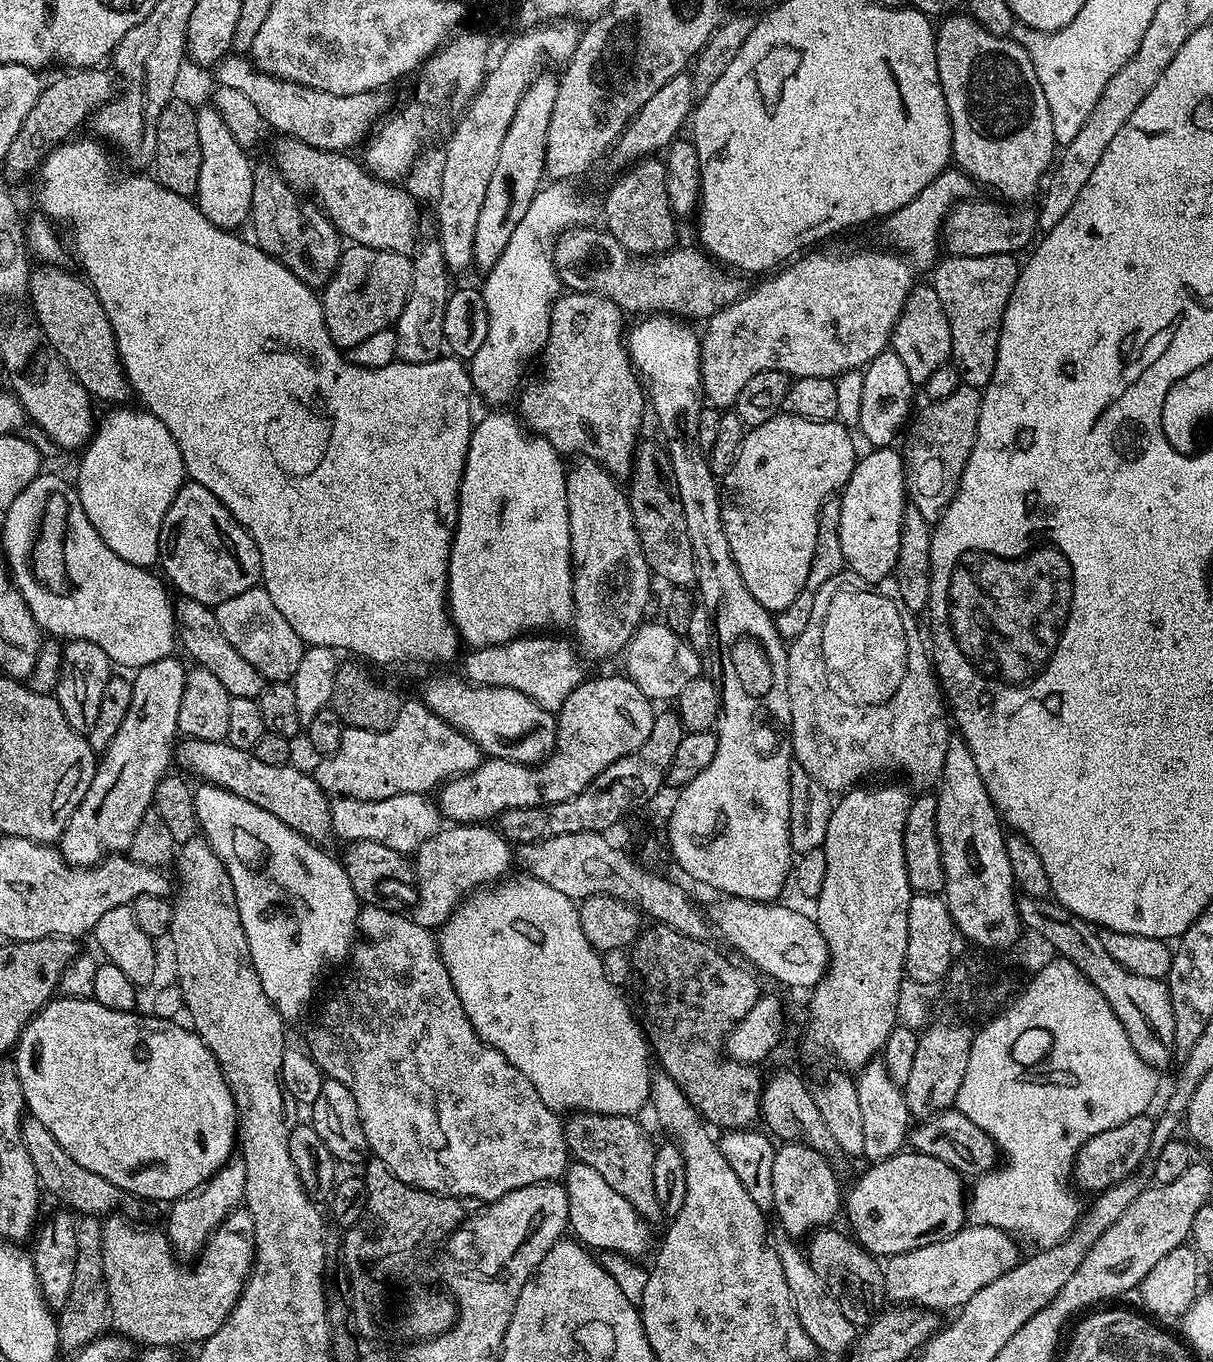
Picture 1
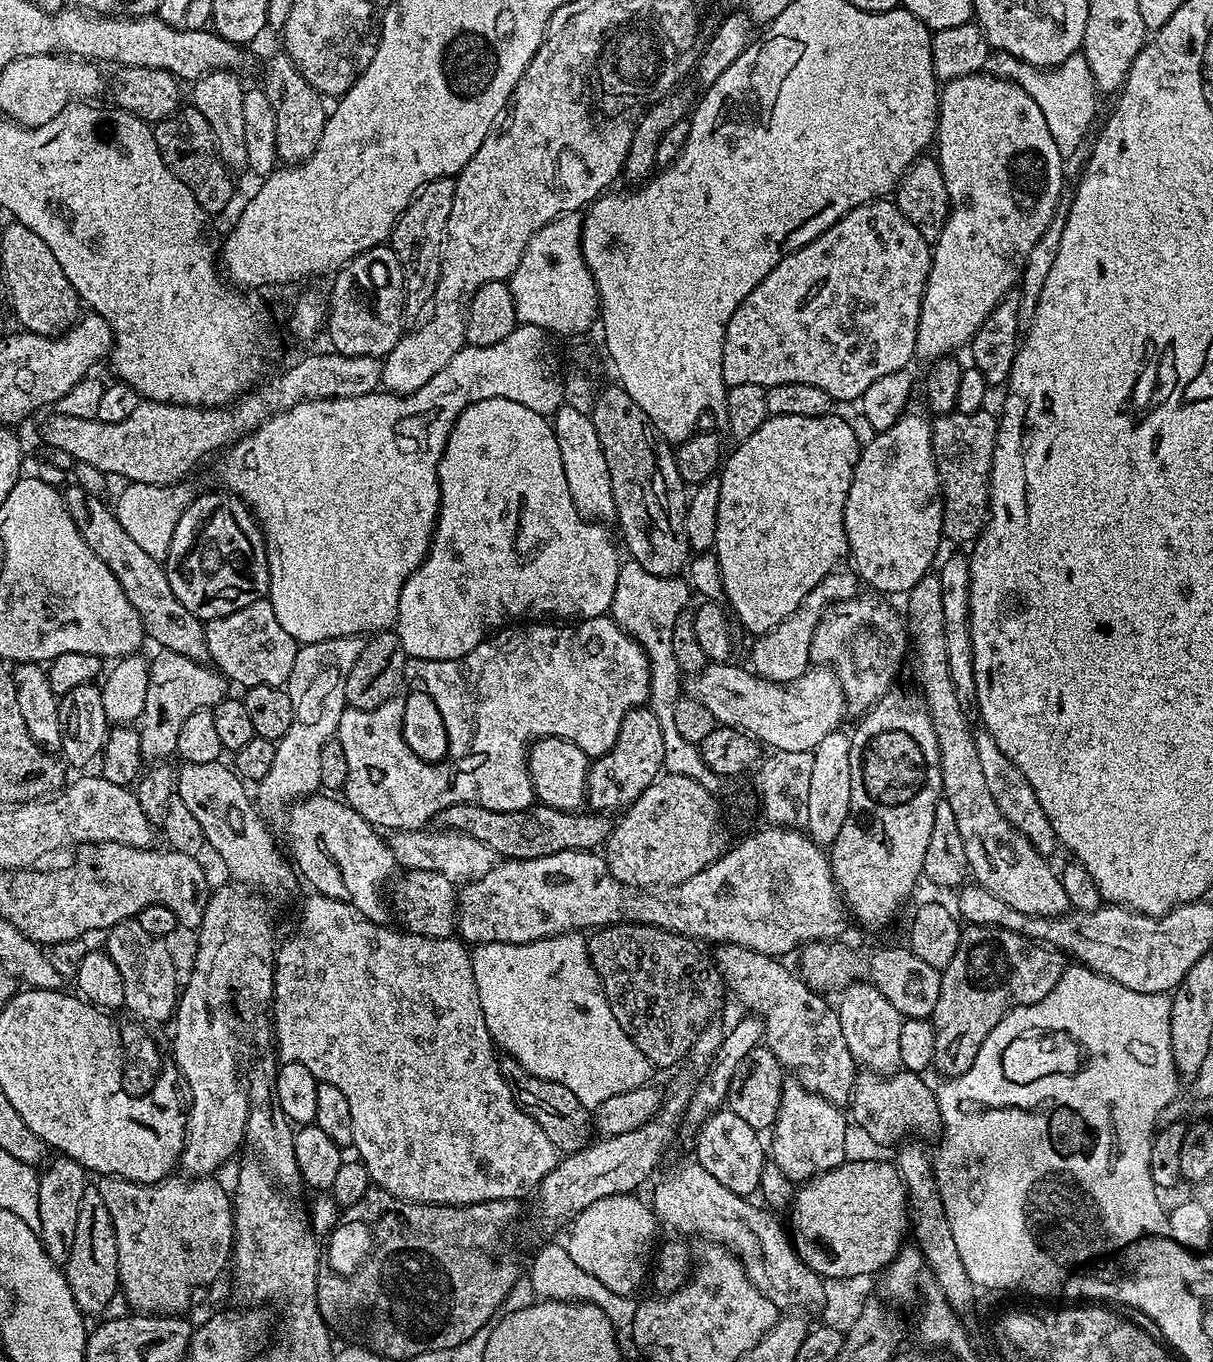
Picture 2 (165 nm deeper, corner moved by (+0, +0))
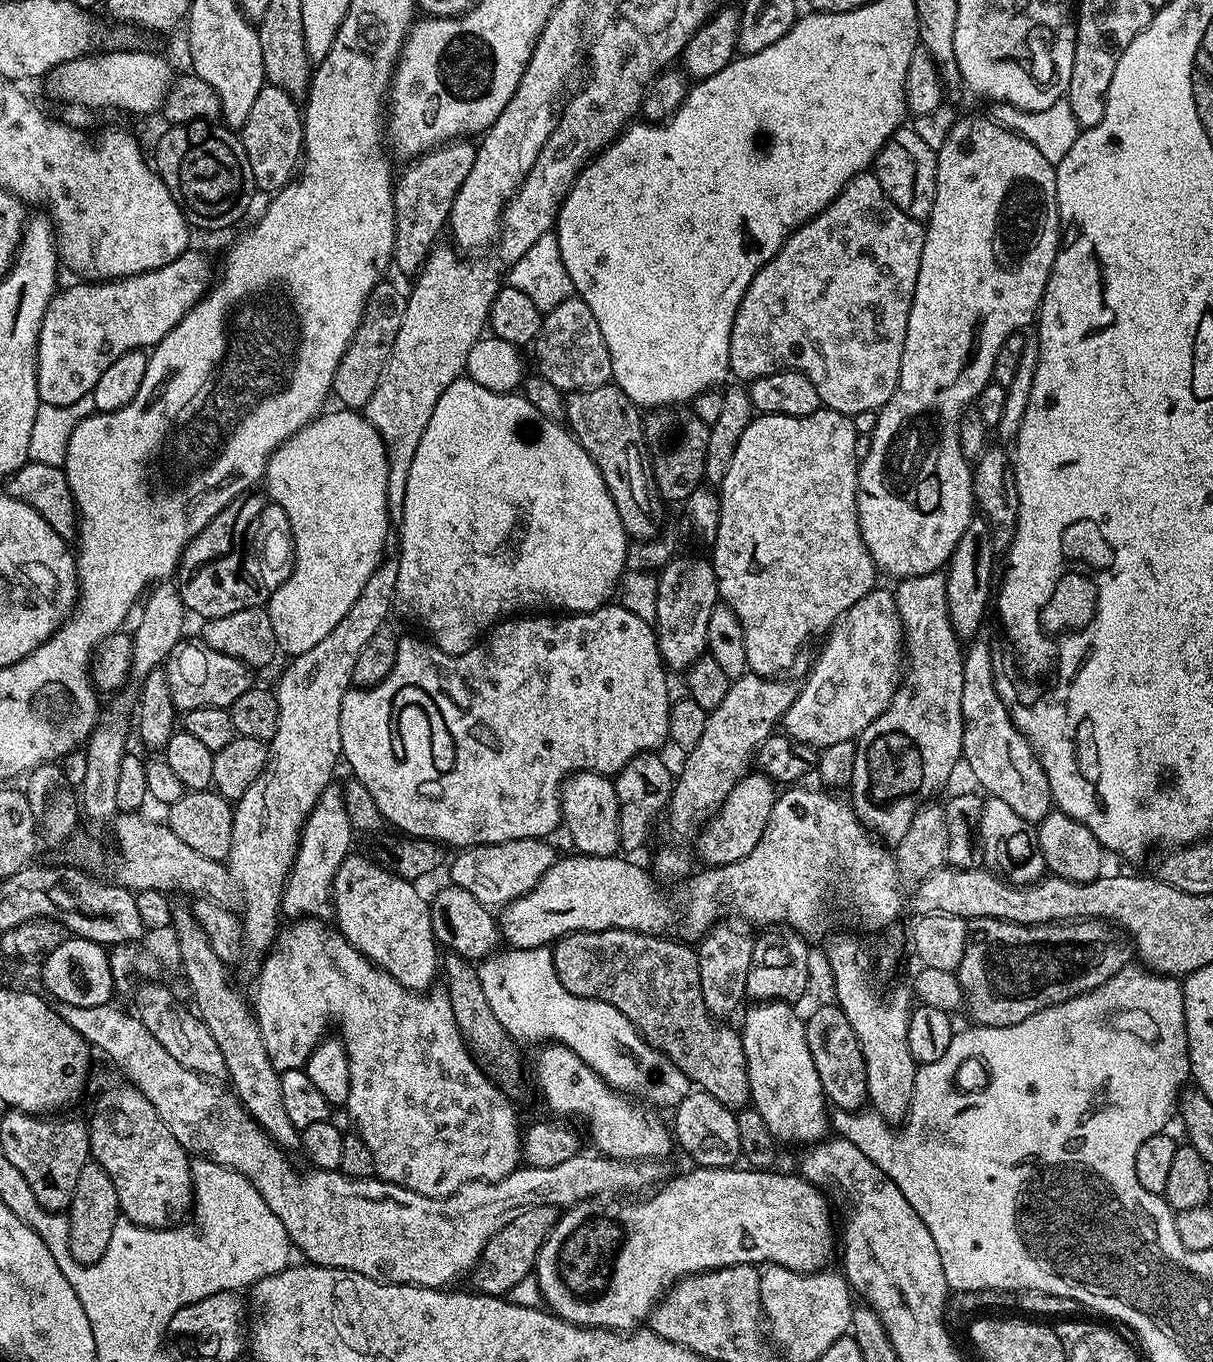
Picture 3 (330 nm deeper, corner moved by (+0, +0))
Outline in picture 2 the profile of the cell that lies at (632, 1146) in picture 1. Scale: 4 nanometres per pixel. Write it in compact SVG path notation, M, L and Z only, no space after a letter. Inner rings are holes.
M505 1055L500 1060L500 1073L510 1086L516 1105L526 1114L530 1114L530 1118L534 1118L534 1122L538 1122L538 1126L542 1126L546 1138L550 1138L550 1142L557 1150L564 1154L577 1152L579 1148L583 1148L585 1144L589 1143L589 1109L585 1108L582 1102L578 1102L578 1098L574 1098L574 1094L570 1094L570 1090L566 1090L566 1086L562 1086L562 1082L554 1082L530 1074L513 1056L509 1055Z

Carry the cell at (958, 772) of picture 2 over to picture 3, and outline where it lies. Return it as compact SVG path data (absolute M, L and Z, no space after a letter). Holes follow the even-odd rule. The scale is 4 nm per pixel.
M988 796L981 803L978 847L984 855L983 867L1009 884L1032 884L1045 875L1044 855L1036 841L1036 828L1018 818L1002 798Z

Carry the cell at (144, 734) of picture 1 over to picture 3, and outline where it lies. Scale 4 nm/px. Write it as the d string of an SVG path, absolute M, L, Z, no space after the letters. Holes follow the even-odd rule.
M200 638L180 639L170 650L163 669L170 686L170 698L181 713L199 708L231 709L232 704L238 698L242 698L242 694L246 694L246 690L254 687L253 669L238 658L230 658L206 646Z

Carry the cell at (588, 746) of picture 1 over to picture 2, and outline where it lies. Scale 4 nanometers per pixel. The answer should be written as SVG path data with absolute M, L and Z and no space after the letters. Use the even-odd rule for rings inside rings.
M647 706L633 708L626 718L622 718L622 730L618 730L614 746L589 763L587 807L596 814L623 813L639 798L642 790L646 790L646 786L655 782L663 767L662 729L658 727L658 718Z

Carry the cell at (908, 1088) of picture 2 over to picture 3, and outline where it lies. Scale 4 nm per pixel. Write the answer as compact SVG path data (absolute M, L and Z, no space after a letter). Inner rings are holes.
M824 1002L813 1008L816 1009L806 1016L804 1029L810 1058L814 1058L814 1070L818 1070L818 1082L822 1082L827 1103L842 1112L863 1109L868 1099L868 1087L858 1038L854 1038L854 1030L850 1030L850 1022L846 1022L846 1014L842 1014L839 1004Z

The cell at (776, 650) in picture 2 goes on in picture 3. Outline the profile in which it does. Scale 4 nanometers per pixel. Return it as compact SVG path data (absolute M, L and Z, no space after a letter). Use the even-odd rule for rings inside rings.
M745 674L729 683L726 698L722 698L722 703L708 712L706 730L702 730L698 746L694 746L685 755L688 757L680 772L678 768L672 796L668 800L668 836L676 848L658 849L656 857L650 863L651 871L661 881L684 882L693 875L693 853L680 847L683 844L691 845L695 841L706 821L723 806L730 790L734 790L740 779L748 775L757 748L767 736L777 731L784 715L790 710L797 691L797 685L787 684L784 678Z

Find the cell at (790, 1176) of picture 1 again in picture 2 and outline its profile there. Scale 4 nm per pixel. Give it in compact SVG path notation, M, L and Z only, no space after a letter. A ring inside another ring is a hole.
M785 1083L781 1090L776 1122L770 1129L770 1158L778 1166L778 1170L786 1174L789 1182L810 1180L813 1176L819 1176L821 1172L844 1163L849 1155L848 1128L850 1129L849 1117L837 1105L826 1102L826 1098L806 1090L801 1084Z

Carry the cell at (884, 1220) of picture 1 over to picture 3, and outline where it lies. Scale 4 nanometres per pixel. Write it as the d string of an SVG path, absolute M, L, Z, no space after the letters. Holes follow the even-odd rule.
M693 1167L693 1172L684 1172L681 1176L673 1178L669 1184L661 1183L653 1196L648 1196L645 1200L636 1200L631 1204L628 1198L593 1198L582 1200L579 1204L571 1205L557 1215L556 1223L548 1232L544 1239L544 1244L536 1255L536 1265L534 1267L534 1279L540 1288L540 1295L547 1311L552 1315L560 1317L570 1324L579 1324L581 1328L606 1328L610 1332L627 1334L643 1325L656 1307L656 1301L676 1283L677 1280L693 1275L698 1272L707 1272L714 1268L729 1268L735 1264L754 1264L764 1266L777 1264L783 1268L789 1268L795 1272L819 1272L825 1267L824 1264L832 1256L832 1251L837 1251L838 1236L832 1233L832 1216L828 1213L828 1204L825 1193L819 1188L805 1180L799 1174L787 1176L784 1172L777 1170L743 1170L739 1172L739 1167L731 1168L701 1168Z

